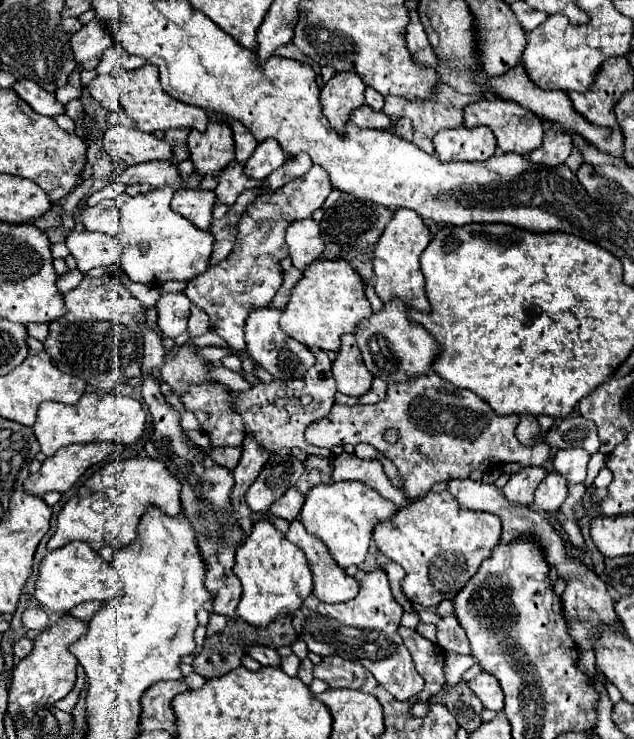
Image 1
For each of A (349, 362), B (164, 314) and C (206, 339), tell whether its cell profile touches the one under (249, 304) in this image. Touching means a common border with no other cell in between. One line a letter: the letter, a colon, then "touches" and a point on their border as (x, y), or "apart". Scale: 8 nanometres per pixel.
A: apart
B: touches (188, 297)
C: touches (219, 336)

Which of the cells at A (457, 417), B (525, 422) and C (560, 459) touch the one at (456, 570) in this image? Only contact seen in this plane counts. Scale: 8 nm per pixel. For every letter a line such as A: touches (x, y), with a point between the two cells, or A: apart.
A: touches (421, 498)
B: apart
C: apart

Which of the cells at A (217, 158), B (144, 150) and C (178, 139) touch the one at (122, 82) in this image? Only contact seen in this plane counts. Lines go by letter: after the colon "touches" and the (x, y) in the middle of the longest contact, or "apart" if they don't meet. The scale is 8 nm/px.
A: touches (199, 130)
B: touches (143, 130)
C: touches (171, 128)

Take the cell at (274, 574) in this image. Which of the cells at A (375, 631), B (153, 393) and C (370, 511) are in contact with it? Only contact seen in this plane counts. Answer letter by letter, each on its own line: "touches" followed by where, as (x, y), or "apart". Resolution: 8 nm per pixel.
A: touches (301, 604)
B: touches (236, 576)
C: apart

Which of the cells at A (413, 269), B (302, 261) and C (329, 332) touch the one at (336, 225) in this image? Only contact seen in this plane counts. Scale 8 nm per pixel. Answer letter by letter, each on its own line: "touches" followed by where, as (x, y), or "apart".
A: touches (376, 243)
B: touches (322, 240)
C: touches (350, 264)

